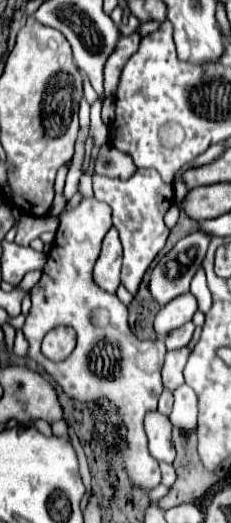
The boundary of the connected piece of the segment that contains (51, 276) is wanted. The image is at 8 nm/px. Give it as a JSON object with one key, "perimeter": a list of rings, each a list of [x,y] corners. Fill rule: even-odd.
{"perimeter":[[[84,198],[78,206],[68,208],[60,214],[60,226],[48,254],[48,262],[42,270],[42,278],[30,290],[32,310],[26,316],[22,332],[28,340],[28,356],[44,366],[44,370],[54,376],[54,380],[70,398],[82,402],[98,402],[100,398],[110,398],[118,404],[118,414],[122,416],[122,424],[128,430],[124,468],[128,470],[132,484],[150,490],[160,484],[160,468],[148,452],[142,424],[146,412],[158,406],[158,398],[162,392],[160,370],[166,348],[162,340],[144,342],[132,336],[128,328],[126,306],[118,302],[116,294],[110,294],[96,286],[92,278],[94,264],[100,256],[102,238],[106,236],[110,226],[110,208],[96,198]],[[56,326],[72,326],[78,334],[74,352],[62,362],[52,362],[40,352],[44,334]]]}

